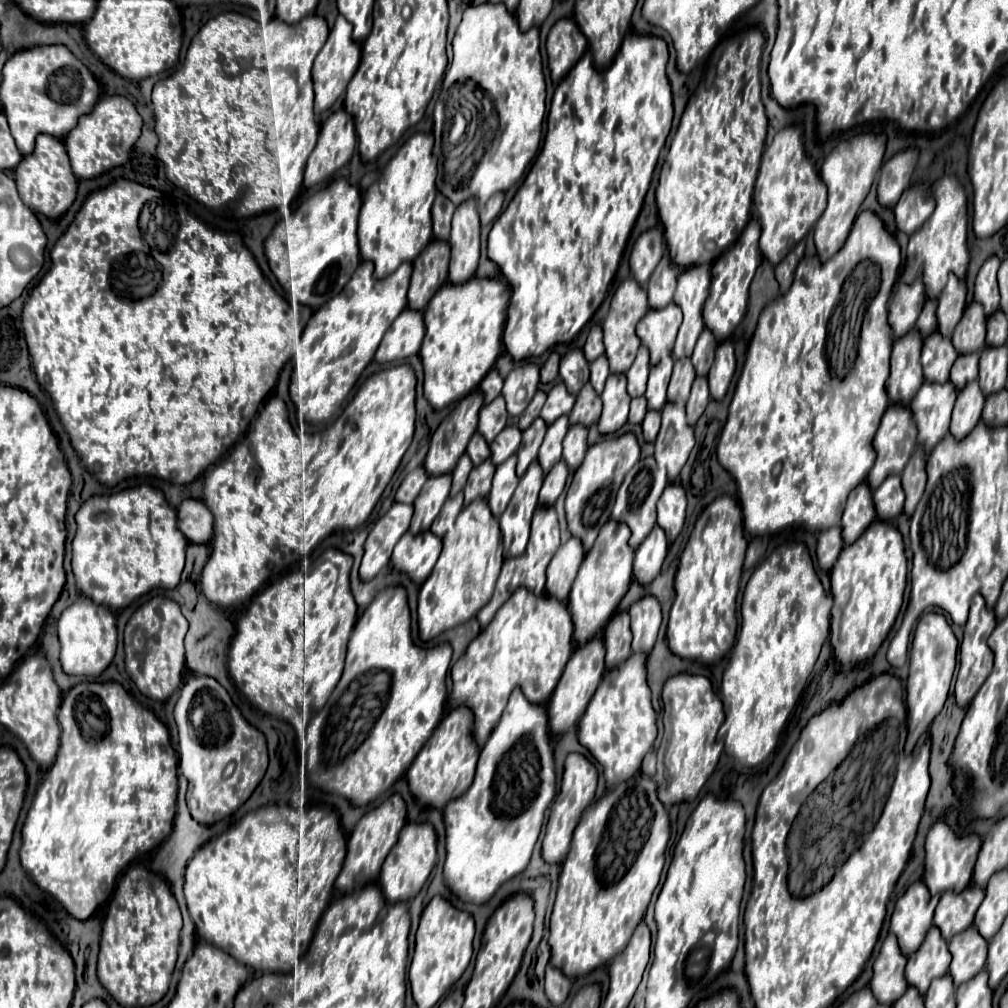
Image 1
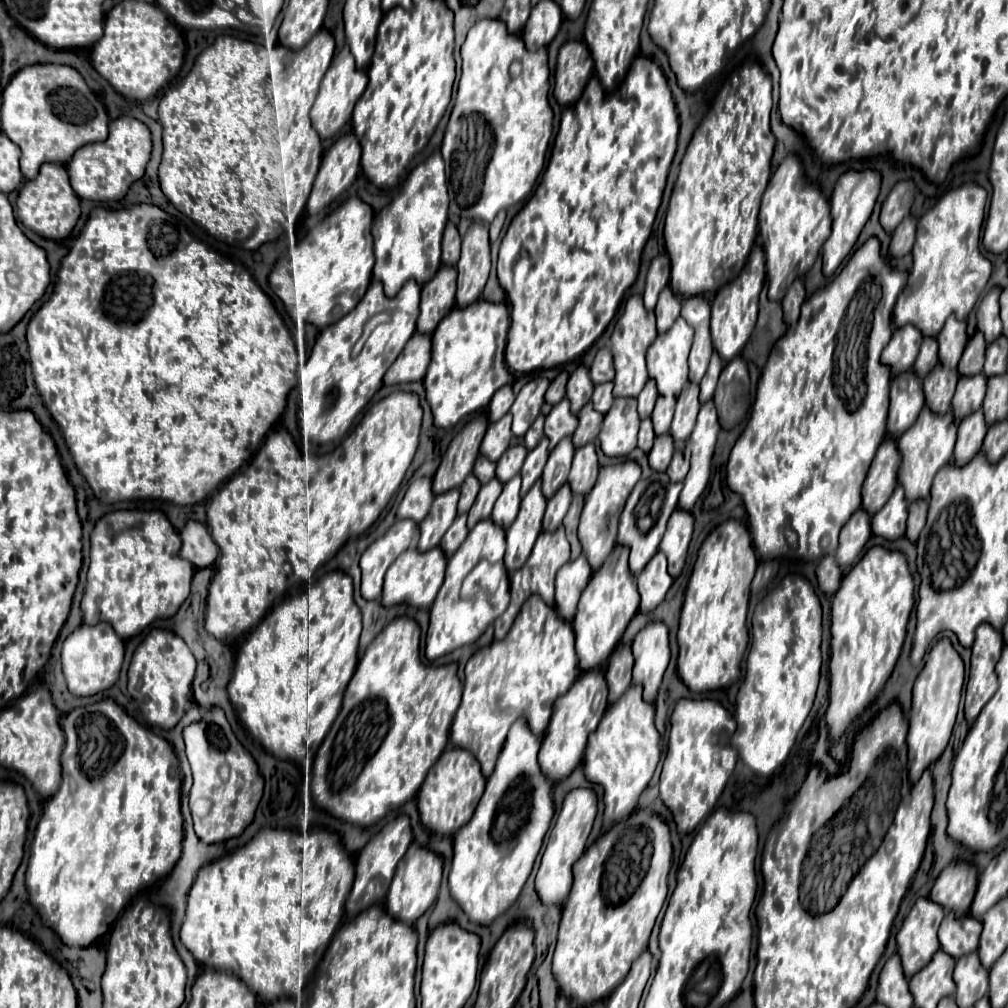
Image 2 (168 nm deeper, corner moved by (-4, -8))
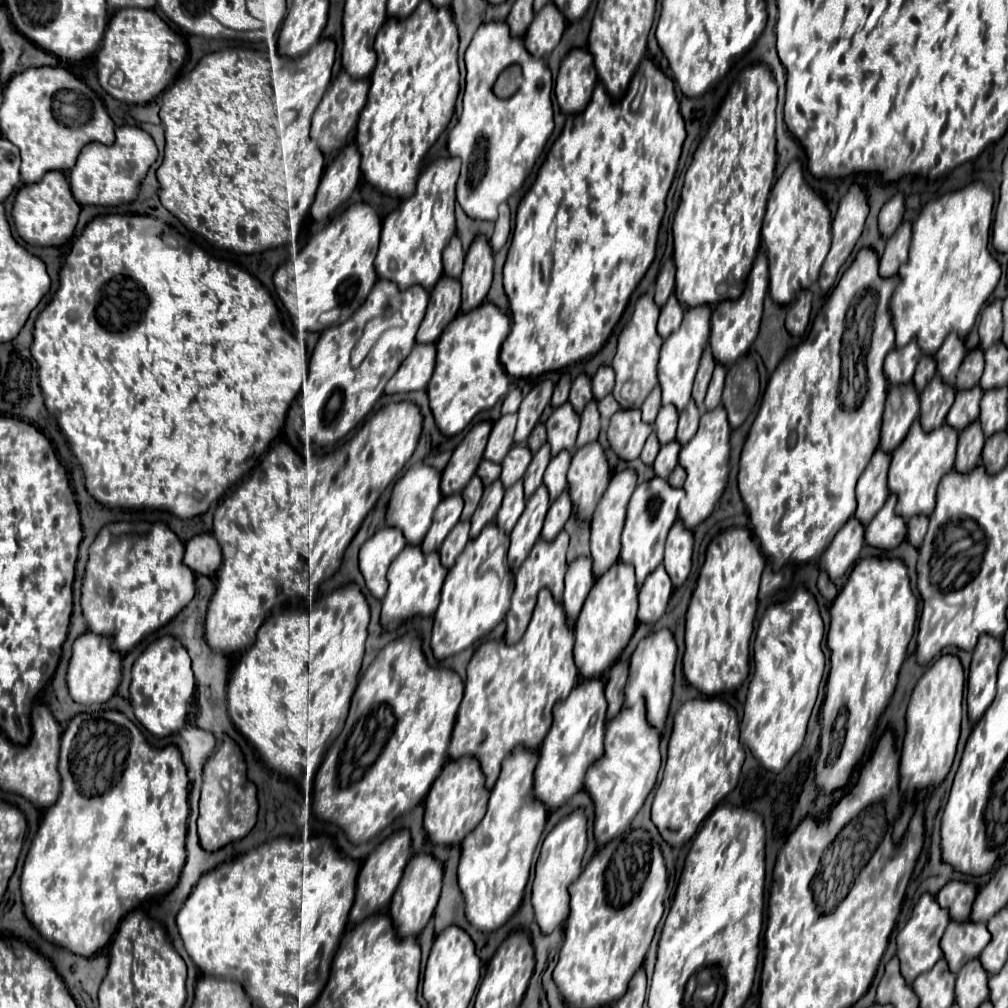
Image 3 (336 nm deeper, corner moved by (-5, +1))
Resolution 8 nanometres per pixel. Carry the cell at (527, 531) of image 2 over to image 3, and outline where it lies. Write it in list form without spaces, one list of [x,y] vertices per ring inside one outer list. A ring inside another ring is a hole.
[[[542,484],[540,490],[536,490],[536,494],[532,494],[528,498],[526,508],[524,508],[524,514],[520,516],[520,522],[516,522],[516,526],[514,526],[512,534],[510,534],[508,564],[510,564],[512,572],[516,572],[522,566],[522,562],[530,554],[532,546],[540,538],[540,530],[542,530],[542,524],[544,524],[544,516],[546,516],[548,506],[550,506],[548,490]]]

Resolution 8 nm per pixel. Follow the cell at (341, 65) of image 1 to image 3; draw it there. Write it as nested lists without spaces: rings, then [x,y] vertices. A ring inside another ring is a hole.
[[[344,70],[330,82],[330,86],[328,86],[320,106],[316,108],[314,118],[312,118],[312,132],[310,132],[312,140],[318,144],[318,148],[326,156],[336,154],[340,148],[344,148],[348,144],[348,134],[356,126],[358,114],[366,104],[368,88],[370,88],[370,84],[366,78],[360,78],[360,80],[348,78],[348,74],[344,74]]]

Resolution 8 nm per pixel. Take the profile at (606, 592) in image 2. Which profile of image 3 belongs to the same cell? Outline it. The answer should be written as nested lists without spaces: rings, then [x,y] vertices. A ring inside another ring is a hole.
[[[616,562],[608,572],[596,578],[582,612],[576,620],[576,646],[574,660],[582,678],[600,678],[618,660],[620,652],[626,648],[630,636],[636,628],[636,608],[638,608],[638,586],[634,580],[634,568],[624,562]]]

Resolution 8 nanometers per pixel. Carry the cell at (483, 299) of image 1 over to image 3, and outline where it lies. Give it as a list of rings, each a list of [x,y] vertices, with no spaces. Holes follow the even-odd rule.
[[[484,302],[472,314],[460,312],[436,342],[436,368],[428,382],[428,396],[436,424],[446,436],[462,432],[480,410],[492,408],[508,392],[510,378],[500,362],[500,346],[508,332],[510,318],[492,302]]]

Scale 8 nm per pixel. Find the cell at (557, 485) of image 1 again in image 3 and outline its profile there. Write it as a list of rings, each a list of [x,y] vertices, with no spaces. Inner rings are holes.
[[[564,490],[564,494],[560,494],[560,498],[556,498],[552,502],[552,506],[546,514],[546,522],[544,522],[544,528],[542,528],[542,538],[544,540],[554,540],[556,534],[564,528],[570,514],[572,514],[572,500],[570,500],[568,490]]]

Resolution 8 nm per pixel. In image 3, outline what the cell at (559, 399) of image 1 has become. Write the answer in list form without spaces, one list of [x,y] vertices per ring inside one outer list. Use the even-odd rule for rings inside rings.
[[[564,402],[564,406],[554,408],[550,418],[546,420],[548,444],[552,446],[552,454],[558,454],[564,448],[574,450],[578,426],[580,426],[580,416],[572,410],[570,402]]]

